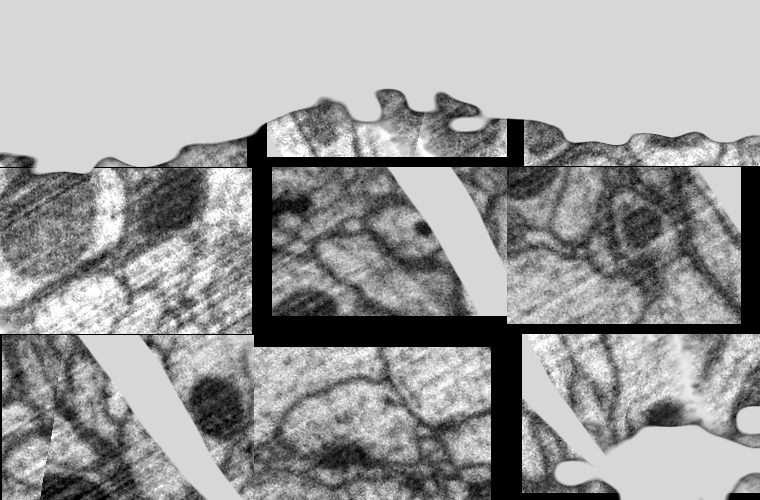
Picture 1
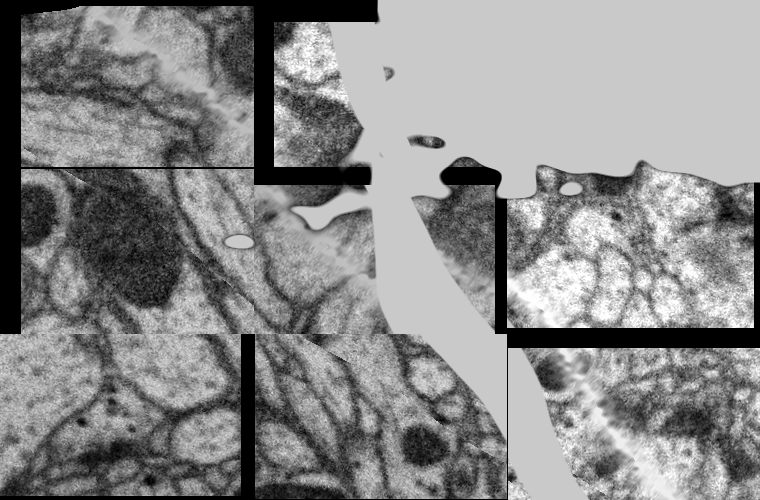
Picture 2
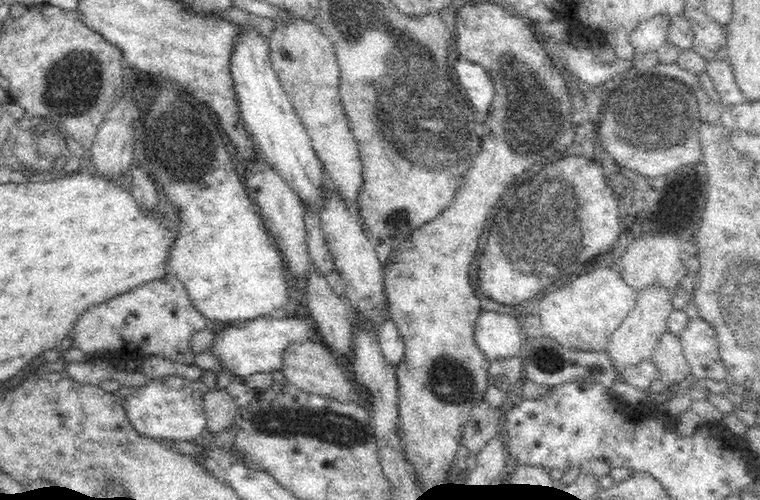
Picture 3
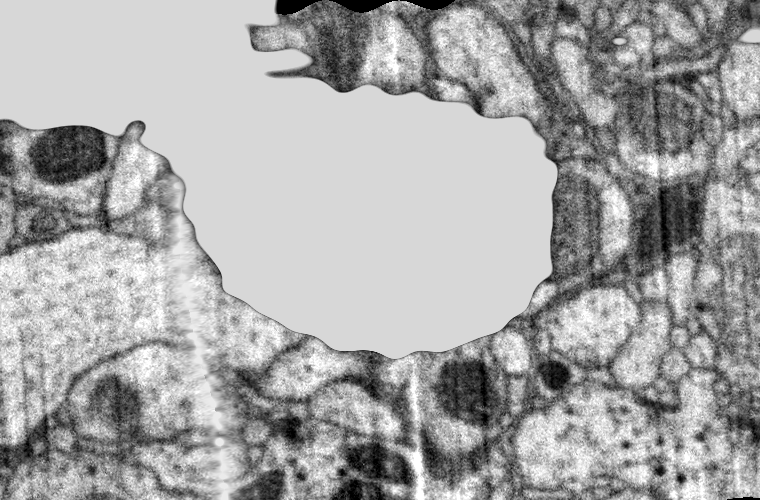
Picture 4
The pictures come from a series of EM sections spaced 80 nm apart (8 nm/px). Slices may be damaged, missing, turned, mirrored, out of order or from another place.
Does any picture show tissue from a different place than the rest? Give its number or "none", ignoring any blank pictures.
none

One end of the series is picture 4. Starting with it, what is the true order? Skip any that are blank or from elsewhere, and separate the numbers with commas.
4, 1, 3, 2

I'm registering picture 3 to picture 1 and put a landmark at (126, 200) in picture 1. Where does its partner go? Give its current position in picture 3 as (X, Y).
(624, 208)

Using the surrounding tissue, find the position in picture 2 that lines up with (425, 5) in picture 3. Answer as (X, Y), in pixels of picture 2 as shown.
(321, 67)

